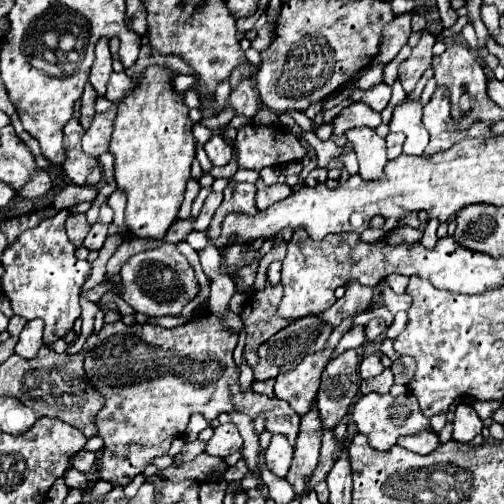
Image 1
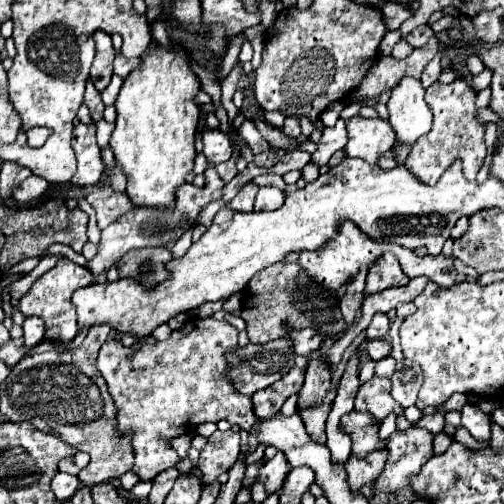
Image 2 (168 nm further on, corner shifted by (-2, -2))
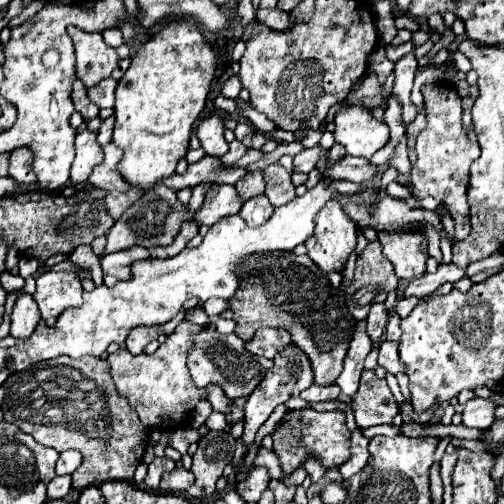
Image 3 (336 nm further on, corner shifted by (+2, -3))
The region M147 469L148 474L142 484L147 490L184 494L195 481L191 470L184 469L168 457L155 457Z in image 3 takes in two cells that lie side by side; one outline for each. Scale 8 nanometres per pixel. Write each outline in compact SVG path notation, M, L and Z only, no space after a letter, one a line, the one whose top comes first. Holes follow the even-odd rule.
M155 457L155 459L152 460L152 463L147 465L148 474L146 475L146 478L144 478L142 487L147 488L147 490L159 491L159 484L163 473L172 471L177 465L179 464L175 463L171 458Z
M177 465L172 471L163 473L159 484L159 491L184 494L194 481L195 477L191 470L188 471L188 469Z

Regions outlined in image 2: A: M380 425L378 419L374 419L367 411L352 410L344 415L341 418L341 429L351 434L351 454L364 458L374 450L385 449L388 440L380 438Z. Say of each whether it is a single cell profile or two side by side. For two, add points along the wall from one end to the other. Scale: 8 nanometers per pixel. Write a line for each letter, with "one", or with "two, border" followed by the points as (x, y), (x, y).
A: one

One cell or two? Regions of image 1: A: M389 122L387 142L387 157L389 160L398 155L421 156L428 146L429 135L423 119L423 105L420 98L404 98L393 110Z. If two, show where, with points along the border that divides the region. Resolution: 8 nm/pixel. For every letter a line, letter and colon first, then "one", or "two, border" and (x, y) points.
A: two, border (390, 133), (400, 132), (404, 136), (403, 152)

